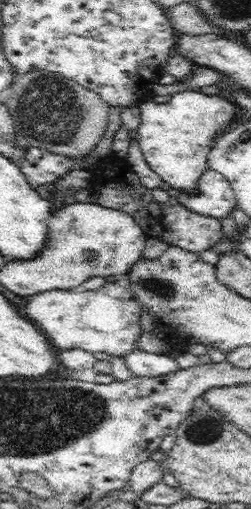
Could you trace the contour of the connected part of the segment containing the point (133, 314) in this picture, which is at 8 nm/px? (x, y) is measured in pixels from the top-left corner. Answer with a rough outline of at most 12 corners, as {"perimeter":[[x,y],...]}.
{"perimeter":[[129,274],[29,297],[55,352],[125,356],[143,333]]}

